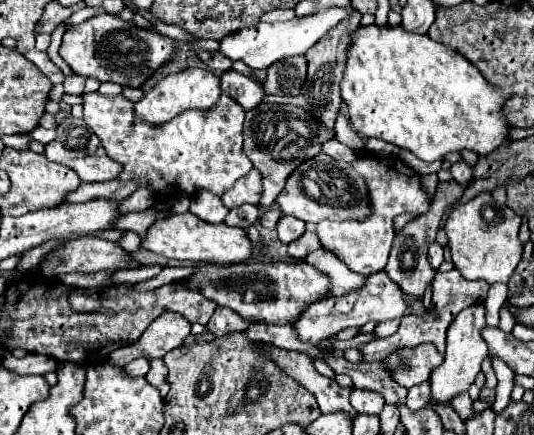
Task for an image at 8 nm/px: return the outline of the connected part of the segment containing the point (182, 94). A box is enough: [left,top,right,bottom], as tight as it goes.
[136,68,222,124]

